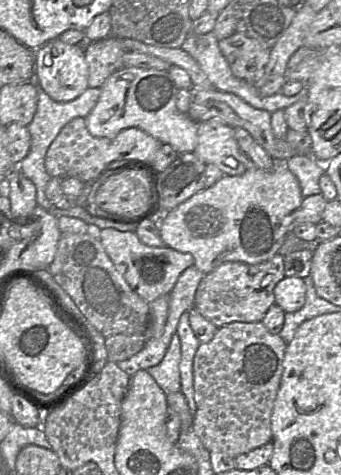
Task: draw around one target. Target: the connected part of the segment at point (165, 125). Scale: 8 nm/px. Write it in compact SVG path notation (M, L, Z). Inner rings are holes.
M122 67L112 73L100 88L101 94L96 105L85 117L87 129L92 136L113 137L123 129L136 127L161 143L169 144L178 153L192 152L196 148L199 122L177 109L175 95L178 88L171 79L168 70Z

